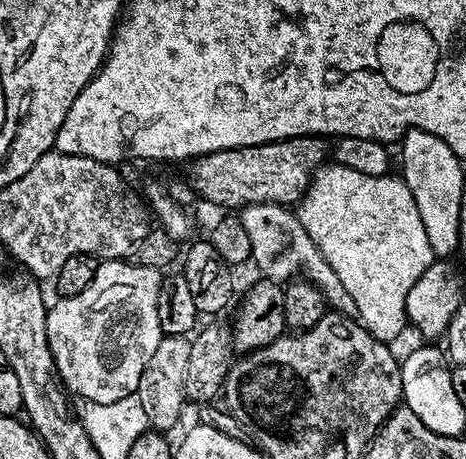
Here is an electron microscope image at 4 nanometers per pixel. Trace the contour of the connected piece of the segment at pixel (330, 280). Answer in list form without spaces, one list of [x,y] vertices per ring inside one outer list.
[[[248,204],[241,209],[240,219],[244,226],[244,234],[248,234],[251,243],[250,260],[259,268],[261,275],[268,280],[289,282],[301,277],[322,291],[327,305],[335,313],[353,317],[355,315],[352,294],[344,290],[344,282],[340,282],[336,270],[328,266],[324,254],[312,242],[308,230],[298,221],[297,215],[289,207],[280,204]]]

